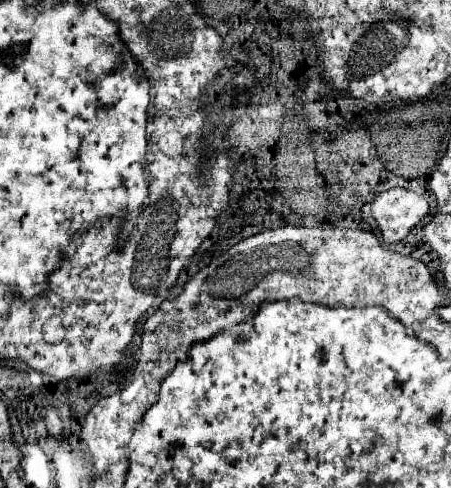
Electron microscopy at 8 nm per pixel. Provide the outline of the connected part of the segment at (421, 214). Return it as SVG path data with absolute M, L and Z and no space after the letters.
M392 188L378 194L372 202L372 216L376 218L382 240L394 244L406 238L406 234L428 214L428 202L420 194L404 188Z

